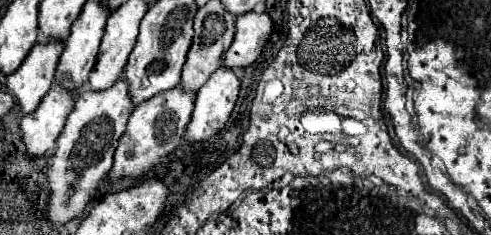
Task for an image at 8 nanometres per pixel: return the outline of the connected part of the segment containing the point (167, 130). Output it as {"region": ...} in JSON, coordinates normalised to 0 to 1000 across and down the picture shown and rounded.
{"region":[[[371,366],[354,383],[338,383],[334,400],[318,400],[314,417],[289,434],[265,494],[261,545],[253,562],[257,596],[244,596],[240,638],[232,647],[232,706],[220,732],[224,783],[236,783],[248,757],[289,757],[297,749],[326,672],[342,664],[371,604],[379,528],[387,519],[387,485],[395,468],[399,391],[371,391]]]}

